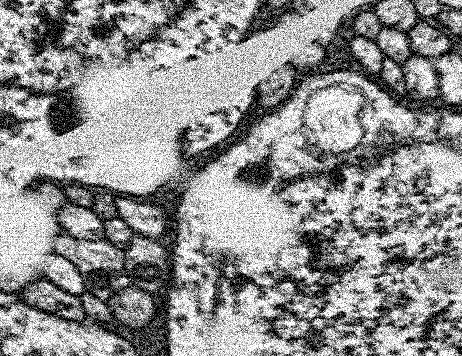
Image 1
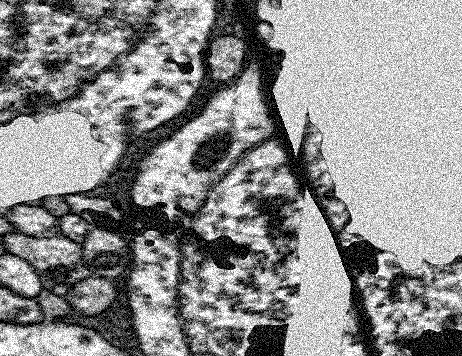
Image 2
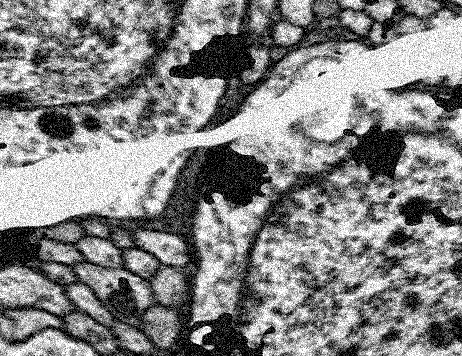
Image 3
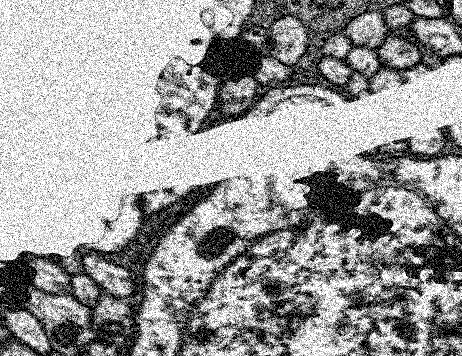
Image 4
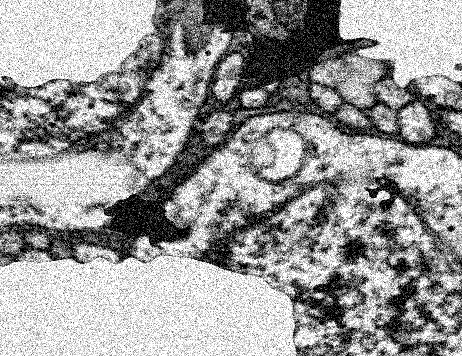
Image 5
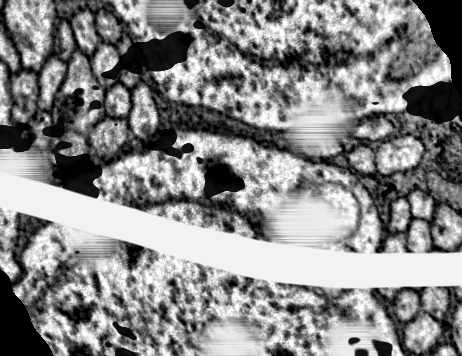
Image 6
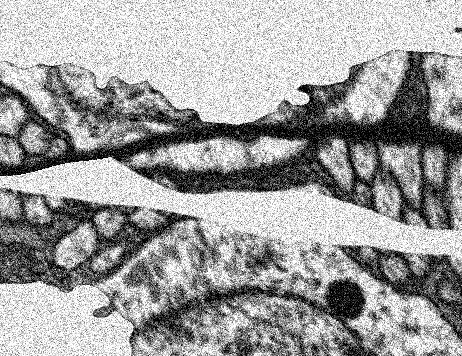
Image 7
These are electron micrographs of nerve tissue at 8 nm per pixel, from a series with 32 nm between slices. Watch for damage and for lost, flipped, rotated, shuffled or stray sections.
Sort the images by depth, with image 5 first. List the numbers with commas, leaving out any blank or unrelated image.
5, 3, 6, 7, 4, 1, 2

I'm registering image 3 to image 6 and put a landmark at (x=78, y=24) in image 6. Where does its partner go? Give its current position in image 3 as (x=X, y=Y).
(x=45, y=253)

